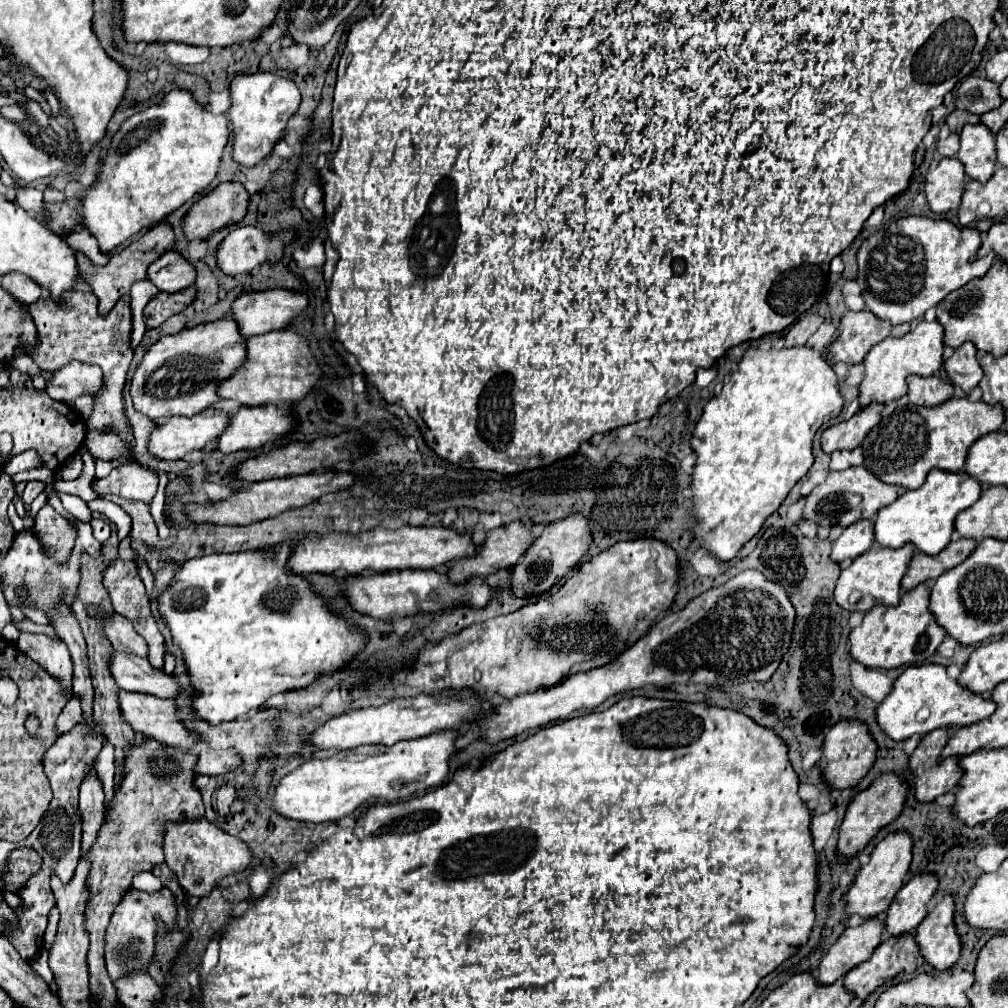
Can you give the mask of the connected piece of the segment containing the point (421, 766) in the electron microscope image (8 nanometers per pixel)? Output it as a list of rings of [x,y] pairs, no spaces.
[[[444,730],[440,734],[430,734],[416,740],[402,740],[396,742],[394,746],[380,746],[380,744],[358,746],[352,750],[338,752],[330,758],[312,758],[300,764],[290,774],[286,774],[276,784],[270,808],[284,818],[292,818],[300,822],[332,822],[332,820],[336,822],[352,814],[356,808],[364,806],[366,802],[378,802],[380,798],[388,802],[398,802],[402,798],[410,798],[414,794],[420,794],[444,782],[444,778],[448,776],[448,760],[458,752],[458,748],[454,746],[456,738],[458,738],[456,730]]]

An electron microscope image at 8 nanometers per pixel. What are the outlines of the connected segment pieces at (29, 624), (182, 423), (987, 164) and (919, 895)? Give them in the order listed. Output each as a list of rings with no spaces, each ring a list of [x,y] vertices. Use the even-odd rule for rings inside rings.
[[[27,618],[21,622],[14,622],[13,620],[12,622],[21,632],[45,633],[52,638],[58,638],[54,628],[50,625],[38,625]]]
[[[204,410],[200,414],[194,414],[192,418],[184,416],[172,416],[168,422],[158,424],[154,432],[148,438],[148,454],[160,460],[182,460],[184,454],[192,450],[208,450],[214,446],[216,438],[226,430],[228,426],[228,414],[220,410]]]
[[[966,124],[960,132],[960,150],[956,158],[962,162],[966,176],[976,182],[988,182],[996,170],[994,134],[984,124]]]
[[[934,874],[912,876],[896,894],[894,902],[886,910],[884,932],[886,936],[902,936],[912,932],[926,916],[926,902],[938,888]]]

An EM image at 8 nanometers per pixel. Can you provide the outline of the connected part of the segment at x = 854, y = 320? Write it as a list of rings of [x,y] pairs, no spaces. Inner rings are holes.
[[[868,310],[846,312],[842,316],[842,332],[826,348],[826,358],[830,362],[860,364],[876,342],[886,336],[904,336],[906,332],[910,332],[910,324],[892,326]]]

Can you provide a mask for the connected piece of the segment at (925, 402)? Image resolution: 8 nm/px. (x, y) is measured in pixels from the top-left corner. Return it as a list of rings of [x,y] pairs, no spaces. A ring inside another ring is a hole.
[[[908,376],[906,384],[908,384],[908,400],[916,406],[938,406],[948,398],[952,398],[954,394],[954,386],[950,382],[944,382],[934,376],[928,378]]]

